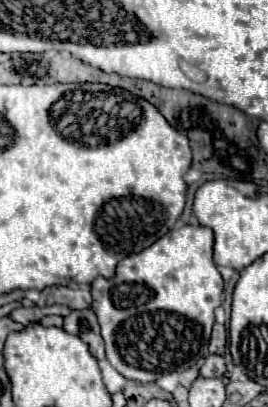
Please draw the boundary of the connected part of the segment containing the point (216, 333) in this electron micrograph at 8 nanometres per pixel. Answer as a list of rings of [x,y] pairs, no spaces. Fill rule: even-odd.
[[[216,323],[214,331],[212,331],[212,341],[210,341],[210,353],[212,355],[224,355],[226,349],[226,329],[224,325]]]

